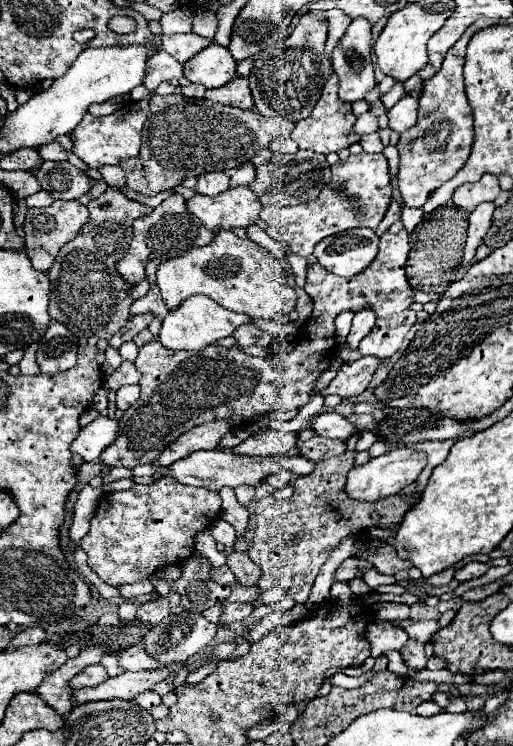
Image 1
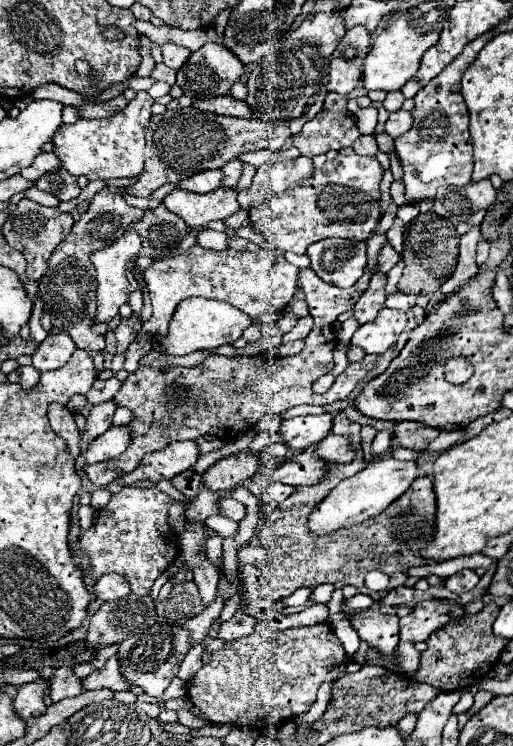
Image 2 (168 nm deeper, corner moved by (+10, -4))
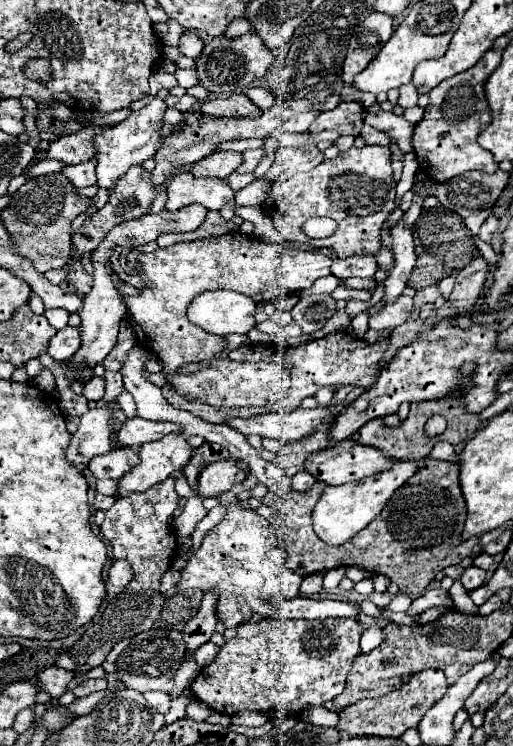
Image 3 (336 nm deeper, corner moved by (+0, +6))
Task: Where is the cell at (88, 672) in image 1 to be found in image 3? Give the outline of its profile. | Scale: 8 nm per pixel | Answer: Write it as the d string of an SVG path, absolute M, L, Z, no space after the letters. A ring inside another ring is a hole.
M50 666L50 668L44 668L42 672L38 672L34 676L32 684L36 686L36 690L46 692L50 698L60 698L66 692L66 686L72 678L74 678L74 674L70 670Z

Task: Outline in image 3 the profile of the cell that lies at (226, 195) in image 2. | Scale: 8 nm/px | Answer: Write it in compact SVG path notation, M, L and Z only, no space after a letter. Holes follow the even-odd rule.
M178 172L166 184L168 200L164 210L174 212L190 204L202 204L208 210L220 210L228 200L234 198L234 190L216 178L196 178L190 172Z

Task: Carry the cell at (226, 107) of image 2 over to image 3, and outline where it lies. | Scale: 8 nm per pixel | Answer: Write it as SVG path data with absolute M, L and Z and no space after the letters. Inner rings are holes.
M234 94L224 100L204 102L200 112L204 116L216 116L216 118L256 118L262 114L260 108L252 104L252 100L244 94Z

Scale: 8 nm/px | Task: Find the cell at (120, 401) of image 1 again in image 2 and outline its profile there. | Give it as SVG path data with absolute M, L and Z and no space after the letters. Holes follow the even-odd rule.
M110 400L106 404L98 404L90 410L90 416L86 418L88 428L86 432L82 432L82 450L86 450L86 446L100 434L104 434L110 426L112 426L112 416L116 412L116 402Z

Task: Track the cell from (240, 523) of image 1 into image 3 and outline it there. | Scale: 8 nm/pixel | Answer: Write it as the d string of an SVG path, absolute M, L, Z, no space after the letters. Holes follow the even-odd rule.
M286 572L284 576L282 576L282 594L286 596L286 598L294 598L294 596L298 596L300 592L298 592L298 588L300 588L300 584L302 584L302 576L298 576L296 572Z

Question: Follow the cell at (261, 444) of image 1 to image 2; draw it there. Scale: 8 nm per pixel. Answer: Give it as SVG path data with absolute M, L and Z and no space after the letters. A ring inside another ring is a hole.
M252 450L238 452L234 456L218 460L218 464L212 464L208 472L202 476L202 482L212 492L234 488L240 482L250 480L258 472L258 466L260 466L258 452Z

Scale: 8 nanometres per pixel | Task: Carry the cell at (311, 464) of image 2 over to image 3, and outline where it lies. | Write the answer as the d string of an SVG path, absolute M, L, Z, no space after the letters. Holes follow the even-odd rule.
M350 438L338 442L334 448L310 454L306 460L306 470L314 476L320 476L320 482L336 486L390 470L392 462L396 460L384 456L378 448L362 446Z

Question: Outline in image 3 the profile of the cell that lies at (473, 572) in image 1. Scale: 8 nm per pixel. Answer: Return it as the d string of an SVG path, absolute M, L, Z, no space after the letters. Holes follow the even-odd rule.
M470 566L464 574L462 574L462 586L470 592L470 590L476 590L480 586L486 584L486 570L482 568L476 568L476 566Z

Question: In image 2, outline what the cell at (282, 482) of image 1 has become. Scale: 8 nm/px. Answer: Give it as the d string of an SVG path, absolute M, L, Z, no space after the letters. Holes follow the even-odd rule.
M272 482L272 484L270 484L270 498L276 500L276 502L286 500L292 492L294 492L293 486L282 484L281 482Z

